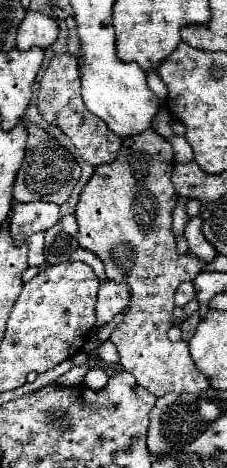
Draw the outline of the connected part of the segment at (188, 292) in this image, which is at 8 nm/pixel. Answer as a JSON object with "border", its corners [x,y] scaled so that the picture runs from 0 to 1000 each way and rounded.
{"border":[[[793,605],[775,618],[775,647],[828,647],[855,635],[855,609],[846,605]]]}

